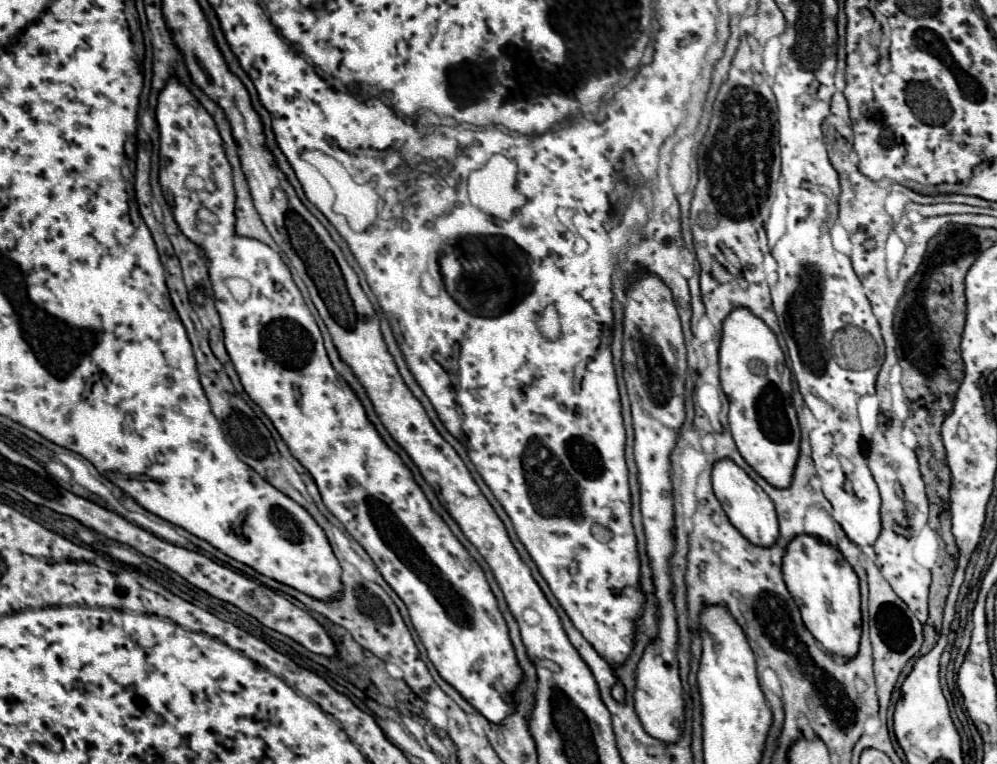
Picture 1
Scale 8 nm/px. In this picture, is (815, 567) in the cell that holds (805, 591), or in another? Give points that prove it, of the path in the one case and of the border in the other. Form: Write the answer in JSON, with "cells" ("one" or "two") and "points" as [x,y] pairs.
{"cells":"one","points":[[815,579]]}

